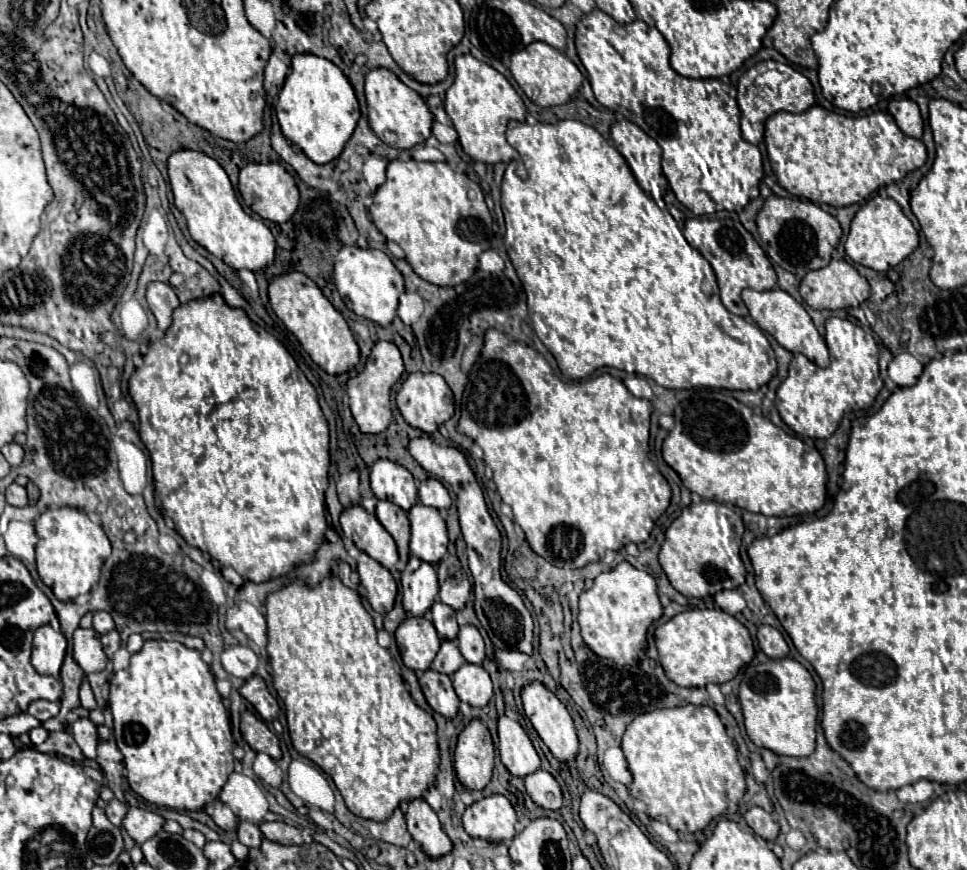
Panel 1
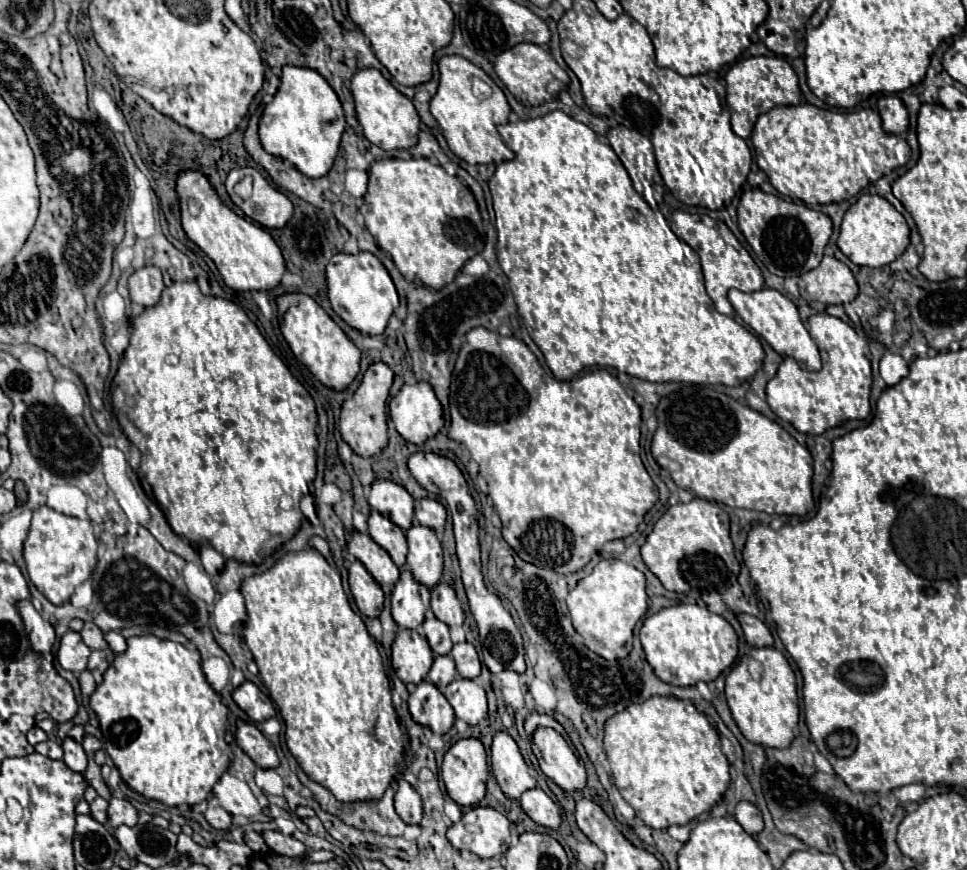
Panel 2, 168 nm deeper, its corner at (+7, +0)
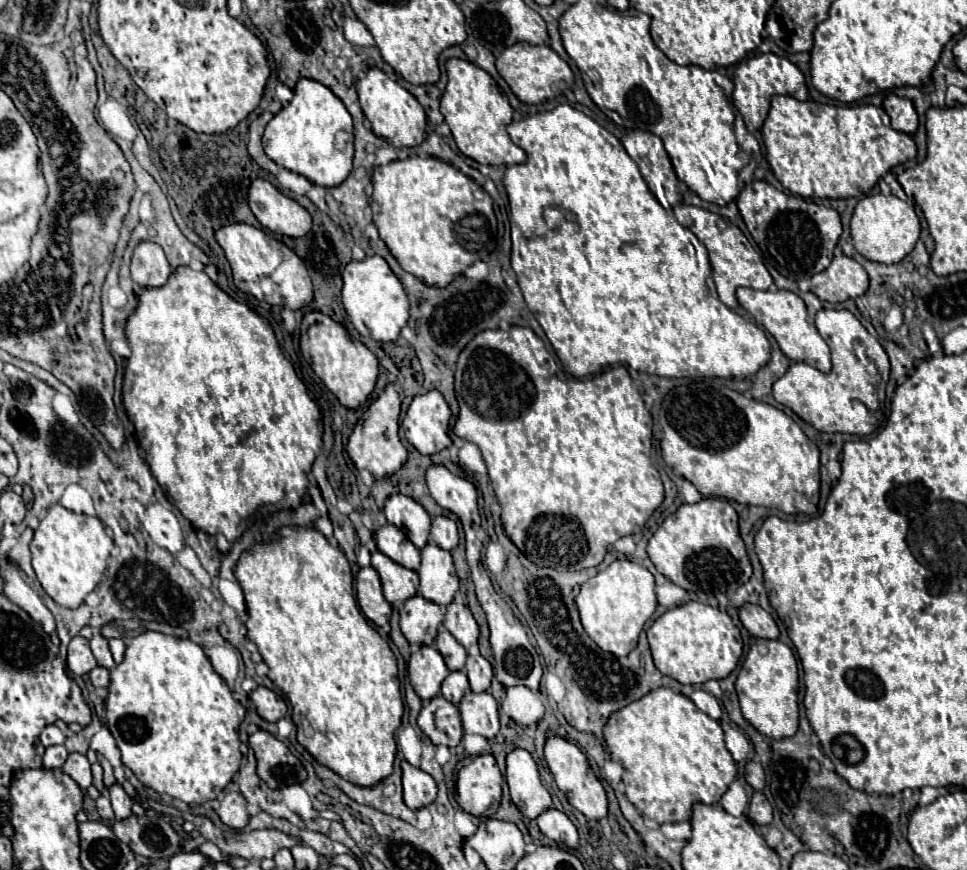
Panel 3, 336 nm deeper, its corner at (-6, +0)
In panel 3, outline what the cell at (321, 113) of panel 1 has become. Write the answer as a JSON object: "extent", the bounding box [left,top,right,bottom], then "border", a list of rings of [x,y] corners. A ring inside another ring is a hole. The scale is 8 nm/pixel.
{"extent":[263,77,353,187],"border":[[[301,77],[295,85],[295,97],[267,123],[263,149],[277,165],[305,175],[311,183],[335,187],[343,183],[351,171],[353,119],[329,87],[315,79]],[[337,133],[347,133],[347,139],[339,139],[343,143],[337,143]]]}

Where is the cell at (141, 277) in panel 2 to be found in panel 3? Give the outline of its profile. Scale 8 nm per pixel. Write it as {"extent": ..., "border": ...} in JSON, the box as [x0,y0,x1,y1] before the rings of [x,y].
{"extent":[131,243,173,289],"border":[[[141,243],[135,249],[133,259],[131,259],[131,277],[139,285],[139,289],[163,287],[167,279],[171,277],[171,273],[173,271],[169,267],[169,261],[163,249],[159,249],[159,245]]]}

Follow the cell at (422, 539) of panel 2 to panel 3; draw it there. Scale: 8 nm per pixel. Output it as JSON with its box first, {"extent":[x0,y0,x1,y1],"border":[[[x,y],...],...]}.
{"extent":[417,541,459,605],"border":[[[429,541],[421,549],[421,569],[417,573],[421,577],[419,593],[423,597],[437,605],[449,605],[453,601],[453,595],[459,589],[459,579],[449,551]]]}

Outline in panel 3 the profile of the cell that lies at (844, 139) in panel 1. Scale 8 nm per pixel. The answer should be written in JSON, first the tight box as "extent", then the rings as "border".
{"extent":[761,95,917,199],"border":[[[775,95],[761,131],[775,177],[801,197],[859,199],[859,191],[869,193],[891,167],[917,155],[911,135],[895,131],[889,115],[873,105],[823,105]]]}

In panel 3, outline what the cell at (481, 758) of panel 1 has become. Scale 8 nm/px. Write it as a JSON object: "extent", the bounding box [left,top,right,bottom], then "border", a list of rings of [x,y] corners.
{"extent":[457,755,501,817],"border":[[[473,755],[457,767],[457,803],[471,815],[491,817],[501,803],[501,771],[493,755]]]}

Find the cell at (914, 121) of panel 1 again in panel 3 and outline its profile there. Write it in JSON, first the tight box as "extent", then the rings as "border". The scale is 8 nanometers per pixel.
{"extent":[883,95,917,135],"border":[[[889,95],[883,101],[883,109],[887,111],[887,115],[891,117],[891,127],[899,129],[903,133],[913,135],[917,131],[917,111],[913,107],[913,103],[909,99],[897,97],[897,95]]]}

